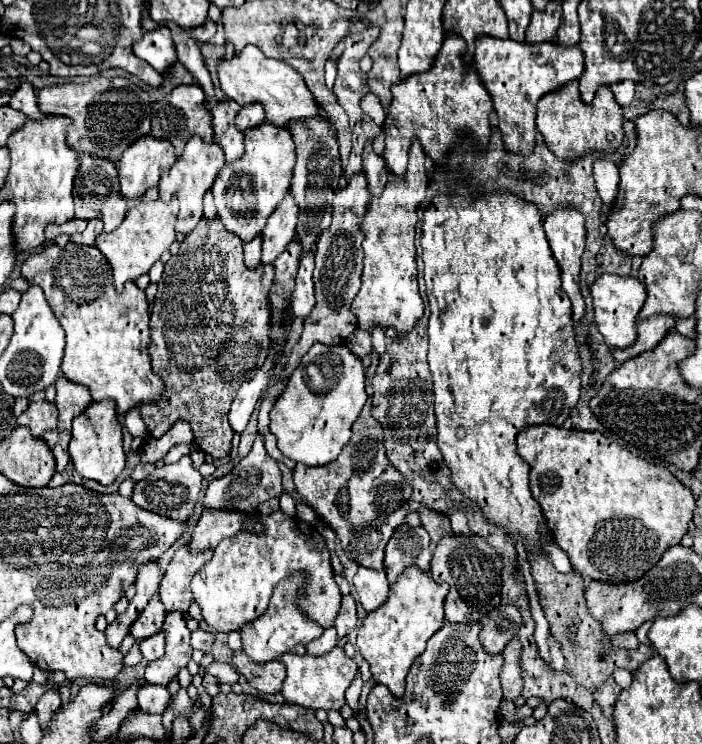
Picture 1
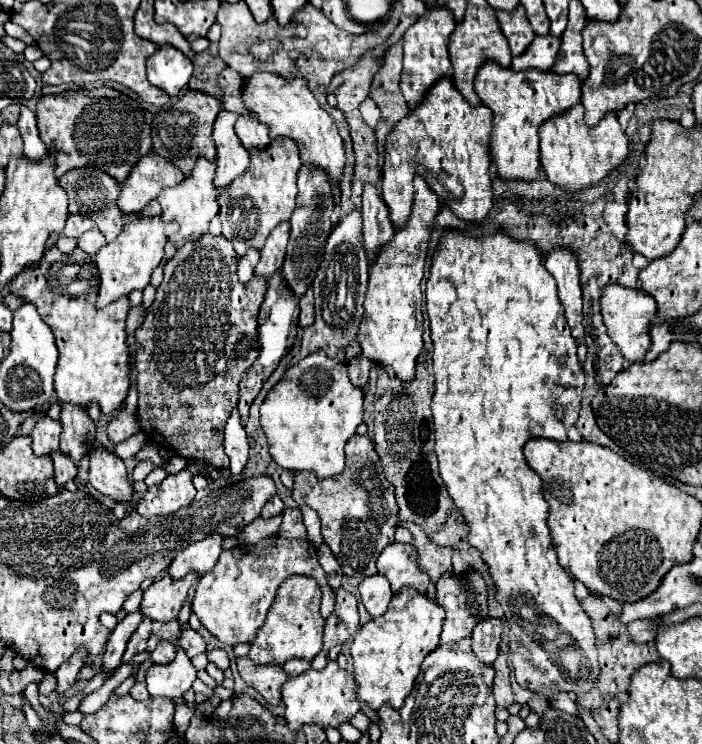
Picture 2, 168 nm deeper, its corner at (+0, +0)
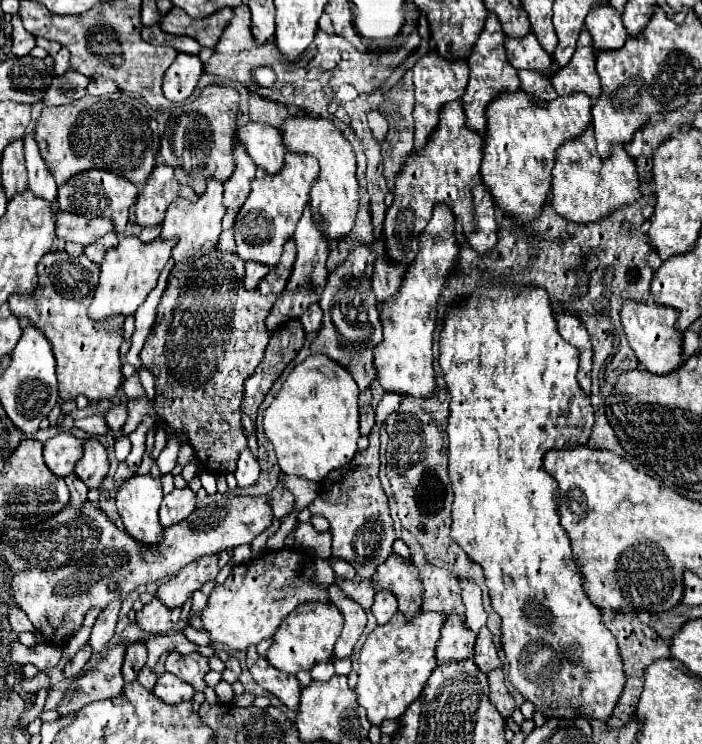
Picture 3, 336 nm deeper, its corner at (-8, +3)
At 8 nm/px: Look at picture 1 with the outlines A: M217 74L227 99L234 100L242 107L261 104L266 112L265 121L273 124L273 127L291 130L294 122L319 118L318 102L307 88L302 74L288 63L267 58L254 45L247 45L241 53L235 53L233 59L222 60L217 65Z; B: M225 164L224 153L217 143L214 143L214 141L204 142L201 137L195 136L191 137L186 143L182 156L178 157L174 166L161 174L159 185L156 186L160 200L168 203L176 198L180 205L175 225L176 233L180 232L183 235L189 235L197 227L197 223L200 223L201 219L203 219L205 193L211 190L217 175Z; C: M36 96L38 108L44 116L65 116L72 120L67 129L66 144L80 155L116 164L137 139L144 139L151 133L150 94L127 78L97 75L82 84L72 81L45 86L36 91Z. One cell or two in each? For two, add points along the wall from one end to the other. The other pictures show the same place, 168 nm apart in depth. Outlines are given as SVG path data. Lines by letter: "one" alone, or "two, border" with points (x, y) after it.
A: one
B: one
C: one

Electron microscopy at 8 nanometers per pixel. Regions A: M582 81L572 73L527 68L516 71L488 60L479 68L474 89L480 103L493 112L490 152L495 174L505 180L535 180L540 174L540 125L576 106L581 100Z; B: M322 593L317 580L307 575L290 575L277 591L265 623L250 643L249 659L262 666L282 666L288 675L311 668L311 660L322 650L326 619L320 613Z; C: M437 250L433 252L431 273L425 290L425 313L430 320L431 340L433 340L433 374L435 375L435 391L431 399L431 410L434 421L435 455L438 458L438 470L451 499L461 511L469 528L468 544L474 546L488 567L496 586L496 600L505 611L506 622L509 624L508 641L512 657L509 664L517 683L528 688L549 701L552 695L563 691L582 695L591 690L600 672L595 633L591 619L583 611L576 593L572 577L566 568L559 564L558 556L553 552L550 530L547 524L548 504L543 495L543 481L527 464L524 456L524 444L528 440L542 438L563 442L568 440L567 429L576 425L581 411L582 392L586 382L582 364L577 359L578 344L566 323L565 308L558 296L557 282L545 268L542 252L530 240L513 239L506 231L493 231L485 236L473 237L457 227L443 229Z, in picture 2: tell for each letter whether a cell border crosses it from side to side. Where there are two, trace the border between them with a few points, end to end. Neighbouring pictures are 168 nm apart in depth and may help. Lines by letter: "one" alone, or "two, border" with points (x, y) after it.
A: one
B: two, border (310, 661), (304, 657), (295, 656), (290, 657), (281, 665)
C: one

